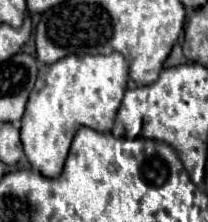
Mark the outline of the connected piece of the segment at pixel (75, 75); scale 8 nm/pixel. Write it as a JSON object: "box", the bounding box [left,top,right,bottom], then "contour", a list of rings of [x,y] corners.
{"box":[21,52,129,178],"contour":[[[119,52],[109,55],[70,54],[63,60],[57,60],[55,64],[43,66],[39,70],[39,78],[29,96],[29,102],[27,102],[23,120],[21,120],[21,142],[23,142],[23,150],[25,150],[25,156],[31,162],[31,166],[37,168],[45,178],[57,178],[65,166],[71,140],[81,126],[93,128],[97,132],[109,132],[113,128],[115,114],[117,114],[119,104],[125,94],[127,72],[129,72],[127,62],[125,62],[123,54],[119,54]]]}

